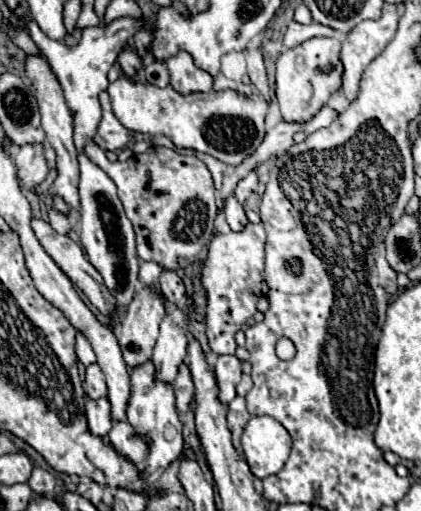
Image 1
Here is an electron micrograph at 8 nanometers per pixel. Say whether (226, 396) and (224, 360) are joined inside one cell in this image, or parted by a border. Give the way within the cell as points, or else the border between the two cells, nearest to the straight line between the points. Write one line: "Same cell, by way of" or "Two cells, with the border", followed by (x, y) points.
Same cell, by way of (226, 377)

